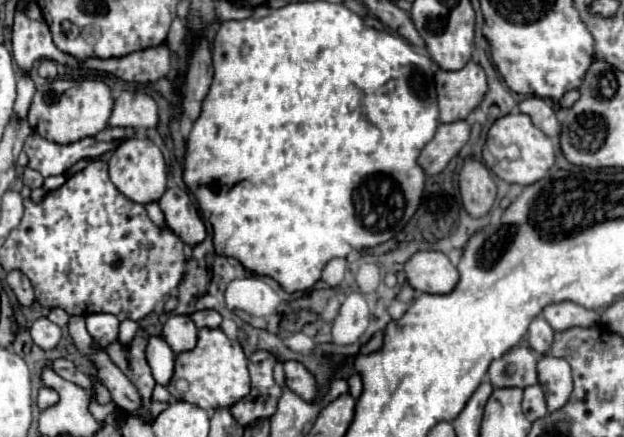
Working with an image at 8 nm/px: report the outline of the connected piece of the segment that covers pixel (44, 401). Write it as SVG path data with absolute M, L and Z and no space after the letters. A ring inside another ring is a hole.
M41 387L39 395L37 395L37 407L39 407L39 411L45 411L45 409L49 409L55 403L59 403L59 395L53 389Z

